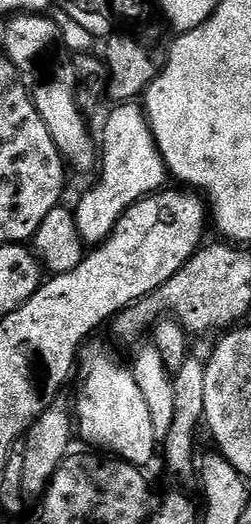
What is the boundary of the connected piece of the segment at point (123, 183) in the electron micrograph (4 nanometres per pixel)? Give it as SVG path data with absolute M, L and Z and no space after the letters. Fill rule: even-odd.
M122 103L115 113L106 117L100 133L100 174L98 185L94 185L82 197L74 209L74 218L83 242L97 247L109 237L116 223L138 201L143 201L161 190L168 181L168 170L162 152L150 129L143 106L138 103Z

